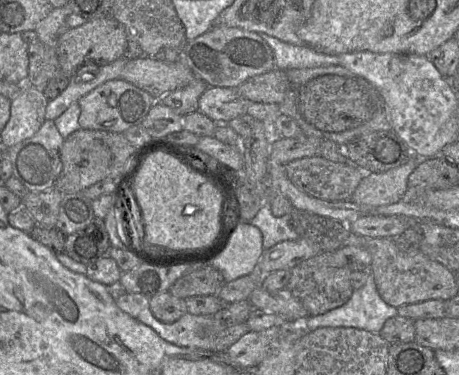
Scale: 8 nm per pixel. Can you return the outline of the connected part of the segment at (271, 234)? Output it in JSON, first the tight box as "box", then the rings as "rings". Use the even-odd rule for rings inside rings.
{"box":[251,200,299,250],"rings":[[[269,200],[260,208],[251,224],[260,229],[263,238],[264,250],[271,248],[279,242],[296,240],[299,235],[290,226],[291,214],[275,217],[272,214]]]}

